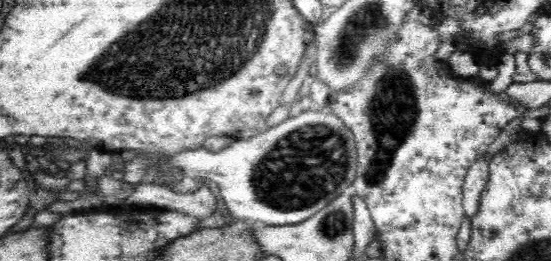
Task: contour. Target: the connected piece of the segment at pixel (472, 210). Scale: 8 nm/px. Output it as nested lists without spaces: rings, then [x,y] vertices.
[[[482,155],[469,167],[466,174],[462,191],[462,207],[469,220],[478,211],[482,192],[489,180],[488,163],[490,158],[484,158]]]

